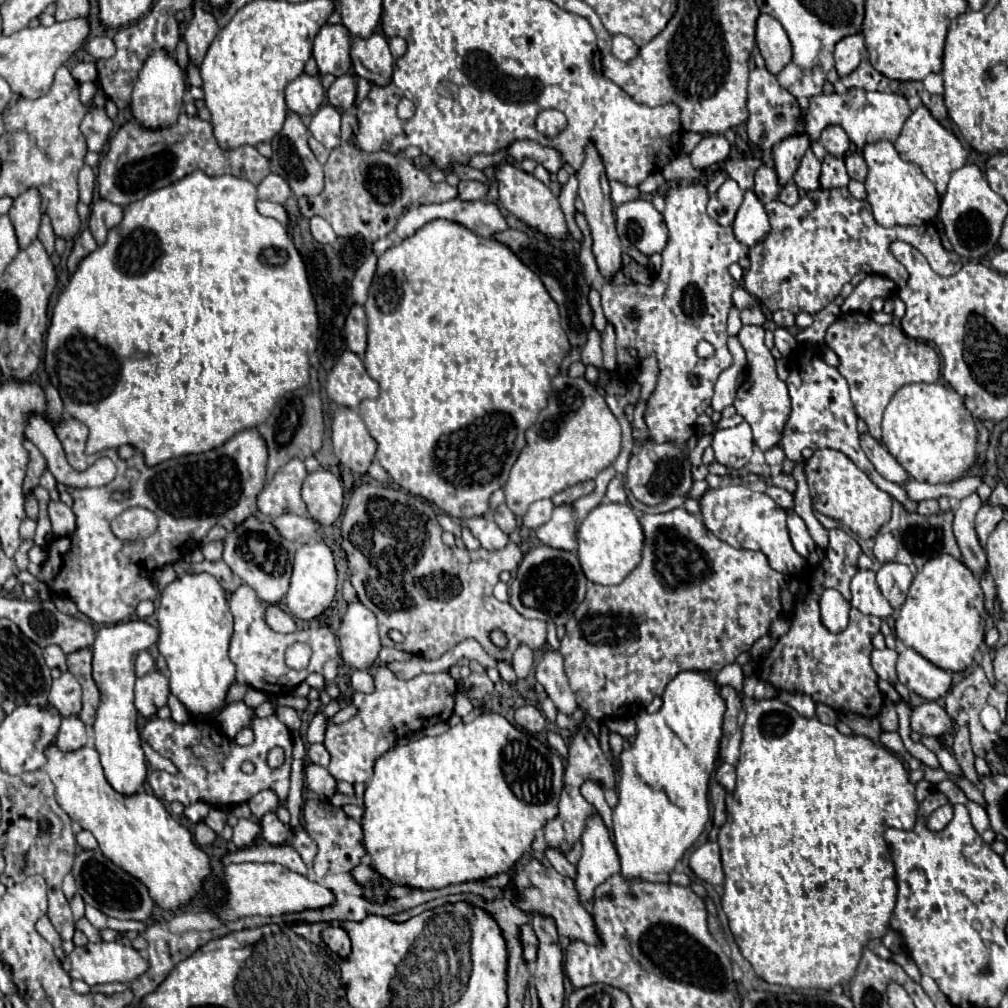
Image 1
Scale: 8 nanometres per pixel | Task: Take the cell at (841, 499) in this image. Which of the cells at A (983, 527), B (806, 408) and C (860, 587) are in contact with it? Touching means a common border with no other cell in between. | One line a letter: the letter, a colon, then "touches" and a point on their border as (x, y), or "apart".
A: apart
B: touches (859, 469)
C: apart

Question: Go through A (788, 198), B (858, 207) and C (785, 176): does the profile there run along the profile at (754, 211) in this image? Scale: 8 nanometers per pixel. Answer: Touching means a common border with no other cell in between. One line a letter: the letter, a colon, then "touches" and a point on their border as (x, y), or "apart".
A: apart
B: touches (769, 225)
C: apart

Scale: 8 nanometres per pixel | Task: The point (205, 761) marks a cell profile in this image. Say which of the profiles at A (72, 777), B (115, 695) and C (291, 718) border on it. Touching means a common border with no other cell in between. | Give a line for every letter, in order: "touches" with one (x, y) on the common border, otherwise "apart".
A: touches (157, 797)
B: touches (139, 734)
C: touches (283, 723)

